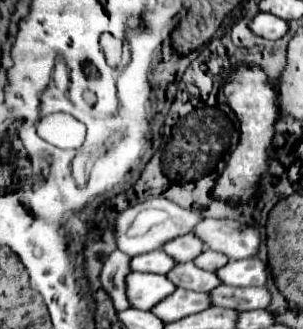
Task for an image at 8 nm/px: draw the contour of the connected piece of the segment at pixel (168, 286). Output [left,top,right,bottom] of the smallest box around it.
[126,272,176,311]

